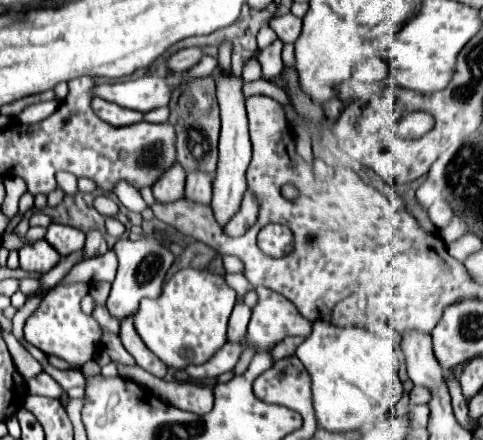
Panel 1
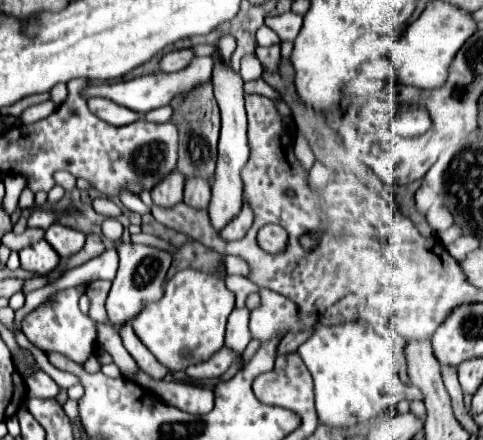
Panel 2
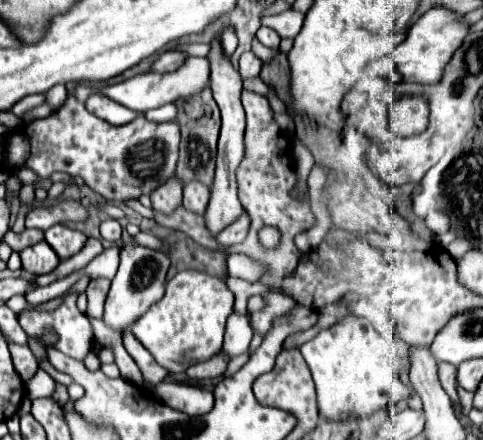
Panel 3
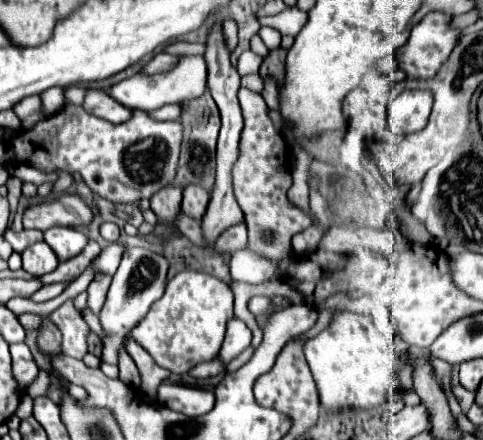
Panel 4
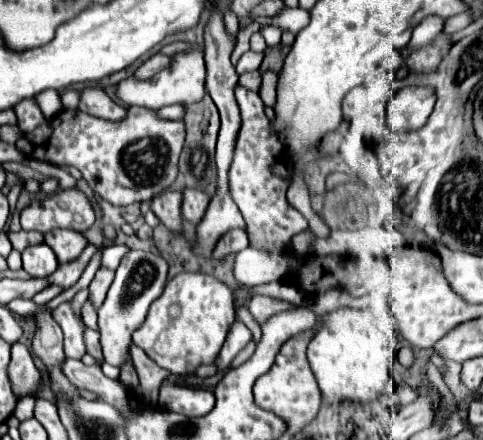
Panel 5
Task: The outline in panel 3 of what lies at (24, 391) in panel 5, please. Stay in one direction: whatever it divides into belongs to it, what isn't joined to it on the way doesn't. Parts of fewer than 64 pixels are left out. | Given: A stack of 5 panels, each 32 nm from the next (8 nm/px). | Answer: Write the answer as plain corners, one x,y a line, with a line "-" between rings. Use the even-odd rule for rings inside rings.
12,344
10,346
12,352
12,360
14,360
14,368
20,374
22,380
28,380
34,376
34,372
38,370
38,362
36,356
32,354
32,350
28,346
20,346
20,344

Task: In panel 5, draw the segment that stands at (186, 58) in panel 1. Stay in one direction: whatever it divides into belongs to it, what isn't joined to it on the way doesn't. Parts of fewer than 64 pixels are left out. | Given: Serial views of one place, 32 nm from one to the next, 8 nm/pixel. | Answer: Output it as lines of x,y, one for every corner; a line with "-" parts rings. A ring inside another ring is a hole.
154,54
150,60
146,60
146,62
136,70
136,78
152,78
152,76
158,74
160,70
168,68
170,62
172,62
172,56

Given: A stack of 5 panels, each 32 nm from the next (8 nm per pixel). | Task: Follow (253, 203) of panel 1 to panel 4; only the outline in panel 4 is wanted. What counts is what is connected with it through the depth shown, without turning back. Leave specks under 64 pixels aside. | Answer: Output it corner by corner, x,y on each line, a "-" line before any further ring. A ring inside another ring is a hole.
238,222
224,230
216,240
216,252
236,252
246,244
246,222

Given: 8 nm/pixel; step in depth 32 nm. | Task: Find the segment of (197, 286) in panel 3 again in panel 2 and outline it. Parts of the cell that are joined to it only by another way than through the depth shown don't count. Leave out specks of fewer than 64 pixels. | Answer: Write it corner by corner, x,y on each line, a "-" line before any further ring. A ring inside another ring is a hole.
186,268
176,272
164,288
164,296
156,302
146,302
142,312
132,320
132,328
144,346
168,368
168,370
186,370
190,364
206,362
212,354
216,354
224,346
226,320
234,310
234,292
226,288
224,278
208,272
200,272
194,268

